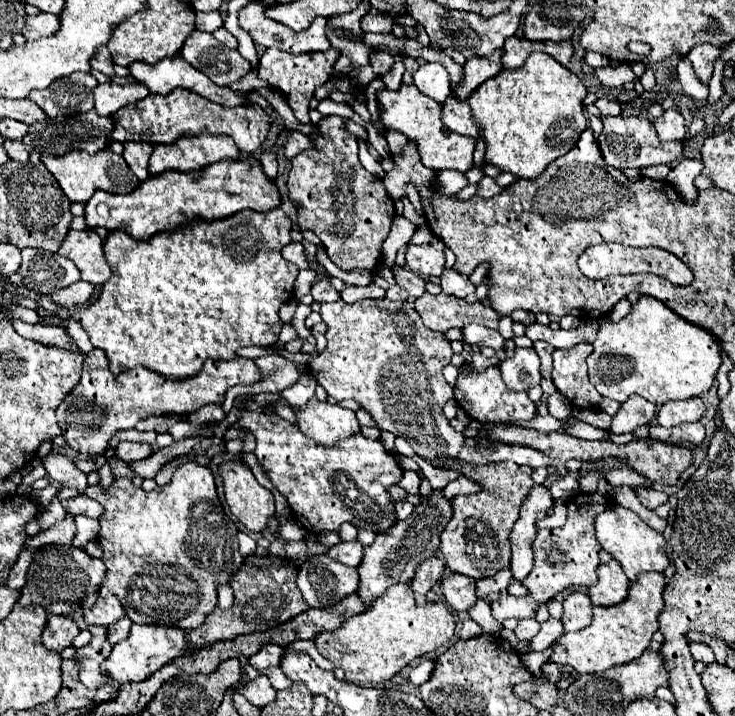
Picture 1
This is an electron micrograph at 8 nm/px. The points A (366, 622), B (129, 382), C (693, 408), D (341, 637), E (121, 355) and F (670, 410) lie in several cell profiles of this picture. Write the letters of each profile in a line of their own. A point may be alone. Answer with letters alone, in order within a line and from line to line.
A D
B
C F
E

